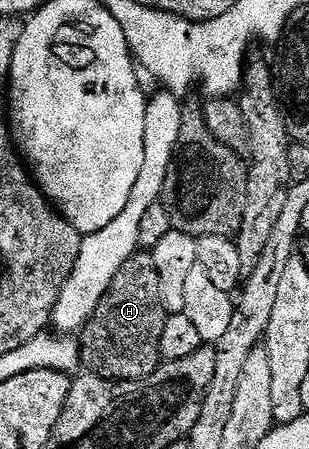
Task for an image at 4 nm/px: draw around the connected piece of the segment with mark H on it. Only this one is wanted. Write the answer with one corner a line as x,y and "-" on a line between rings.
139,252
131,256
116,274
116,280
100,300
96,312
86,323
80,334
81,365
97,378
107,378
110,382
135,382
152,376
160,365
160,332
164,332
167,320
166,309
162,307
160,296
160,272
156,272
153,253

